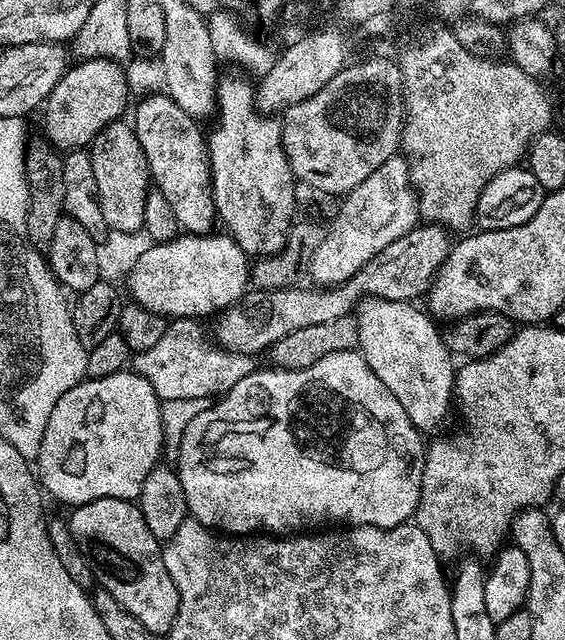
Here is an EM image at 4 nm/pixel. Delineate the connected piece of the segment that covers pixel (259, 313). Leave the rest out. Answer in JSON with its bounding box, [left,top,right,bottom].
[212,222,452,354]

